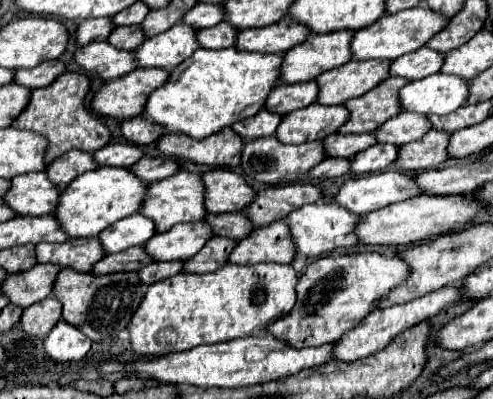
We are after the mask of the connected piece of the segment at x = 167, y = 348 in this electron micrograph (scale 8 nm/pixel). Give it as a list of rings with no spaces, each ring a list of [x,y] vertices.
[[[227,263],[213,273],[179,273],[153,283],[131,319],[133,351],[139,357],[159,357],[263,331],[269,323],[293,309],[297,281],[299,275],[291,265]]]

